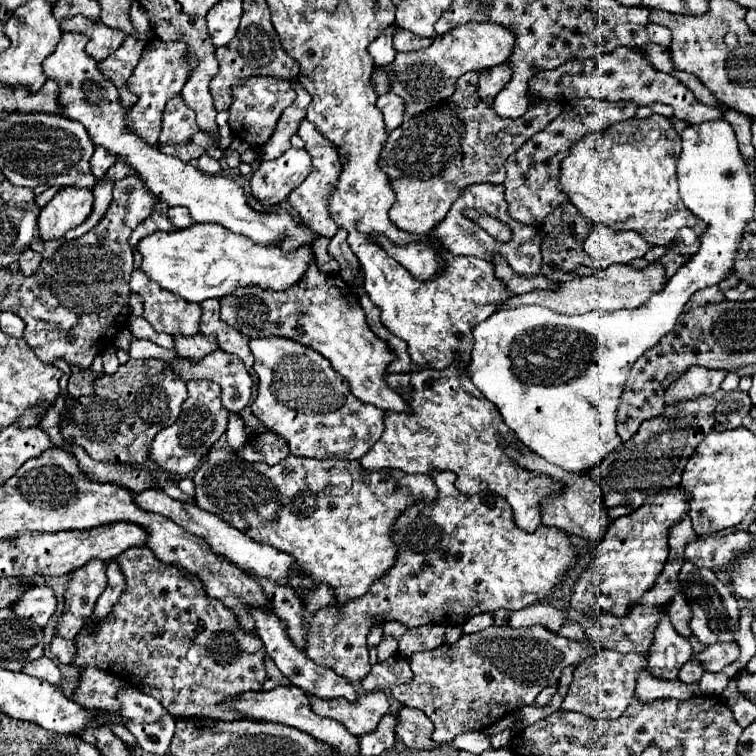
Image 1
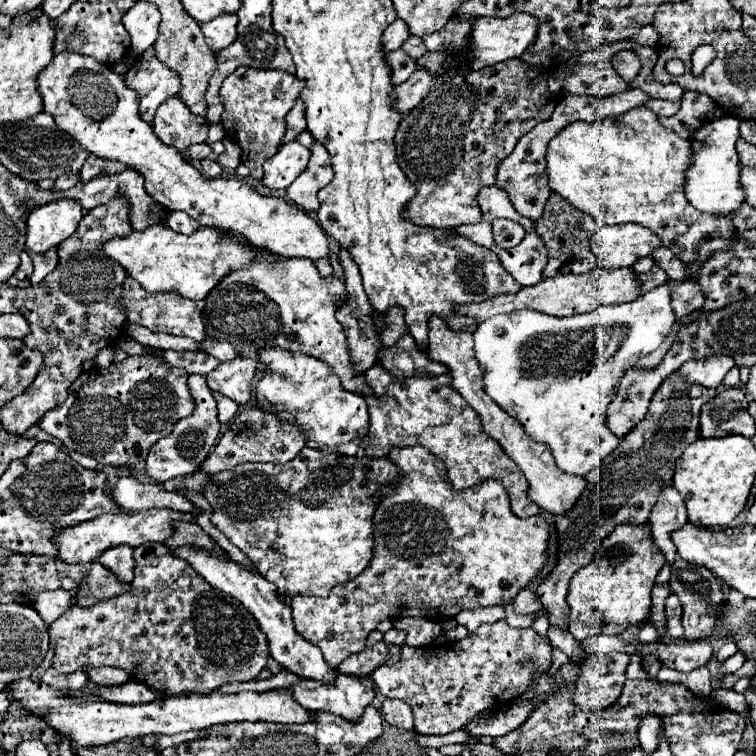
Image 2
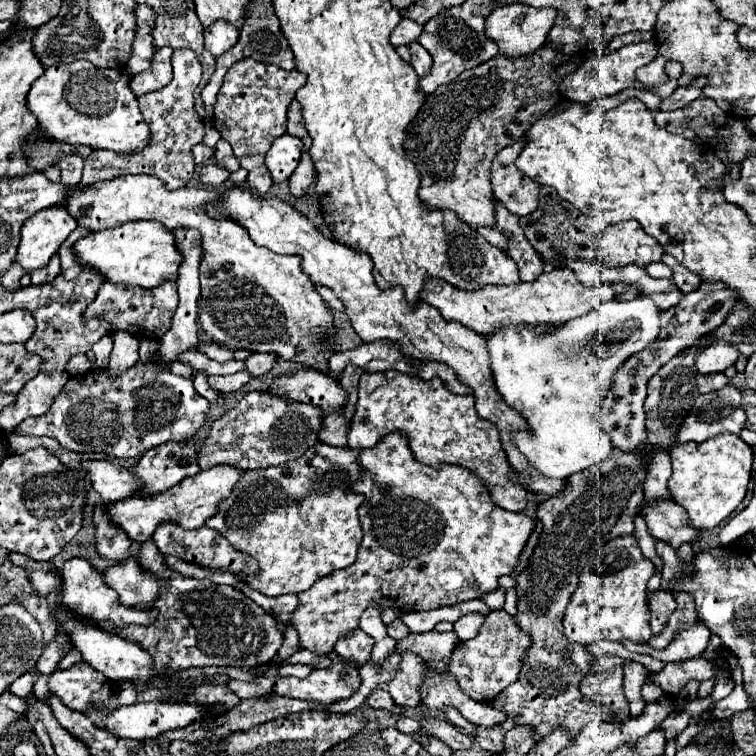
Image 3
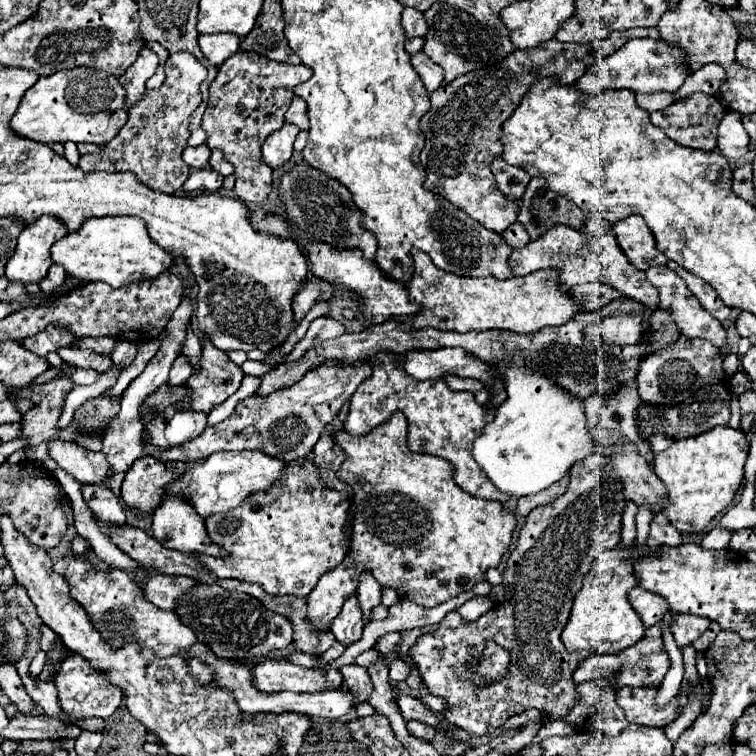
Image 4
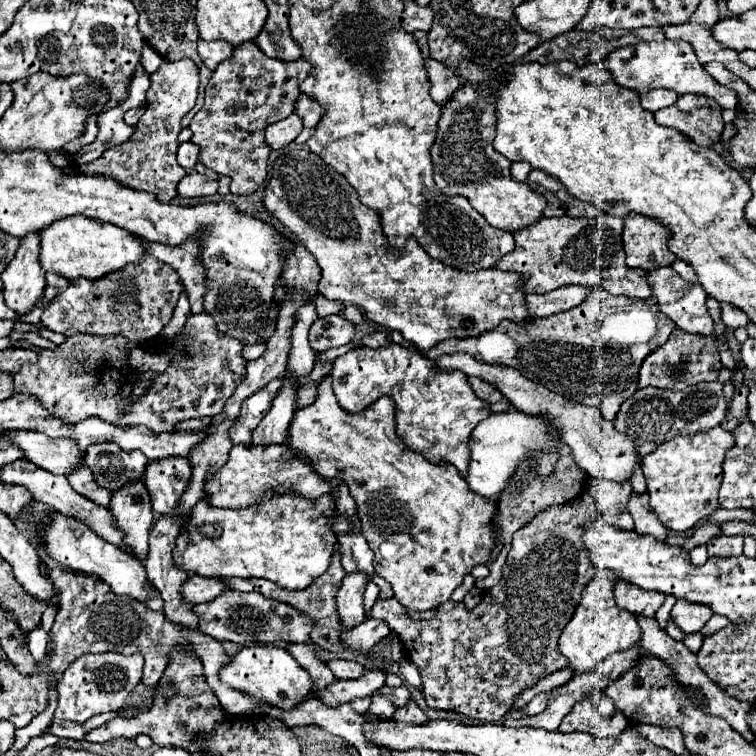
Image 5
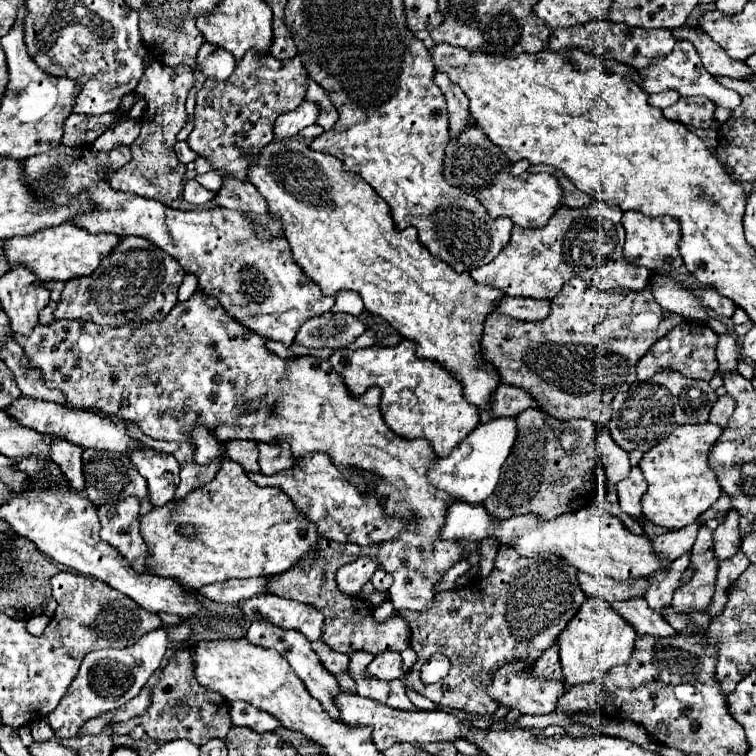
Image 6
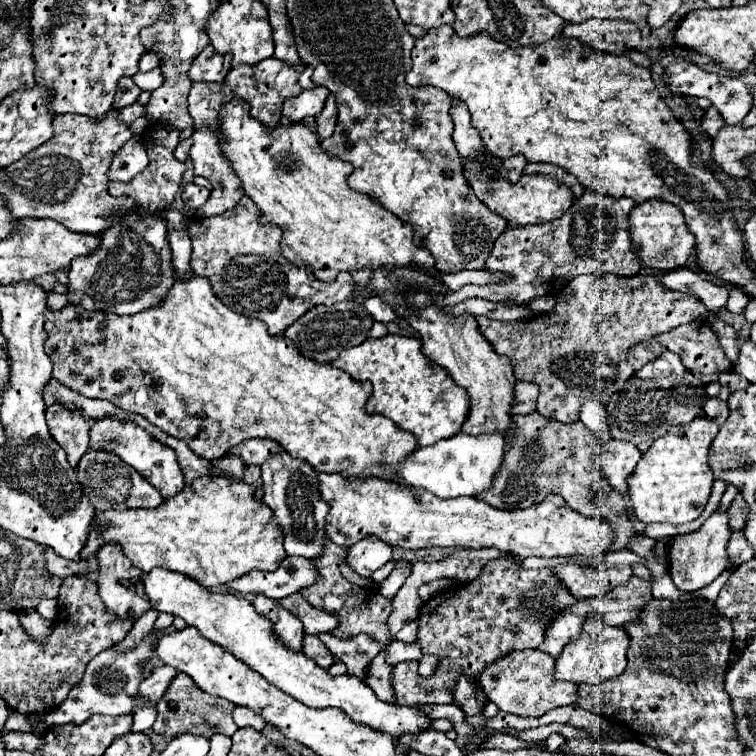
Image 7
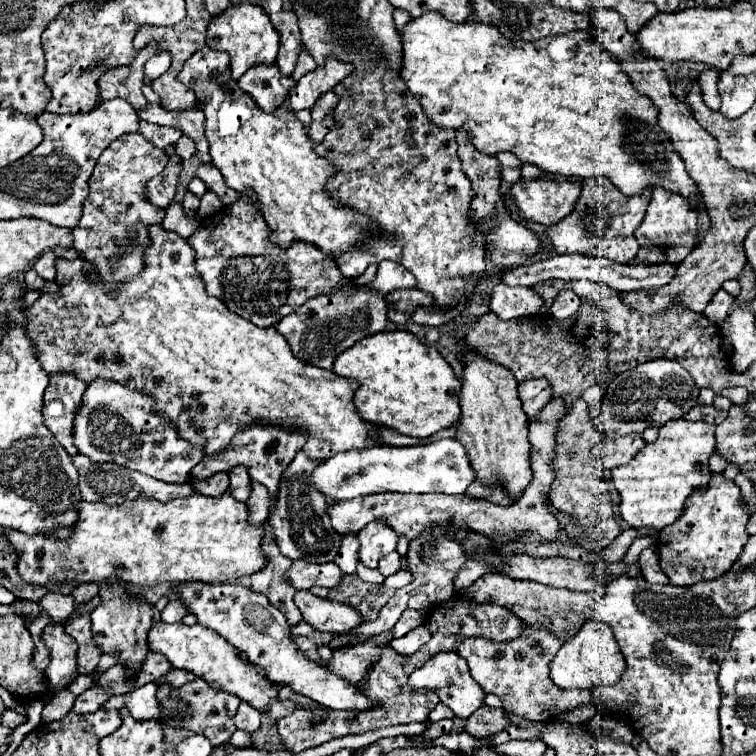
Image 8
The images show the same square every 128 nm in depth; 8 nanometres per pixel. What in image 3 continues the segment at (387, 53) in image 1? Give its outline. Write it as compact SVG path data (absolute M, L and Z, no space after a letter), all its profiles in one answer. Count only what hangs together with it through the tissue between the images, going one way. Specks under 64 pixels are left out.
M402 18L400 24L394 28L390 42L392 42L394 46L400 46L400 44L412 44L412 42L418 40L420 34L422 34L422 26L420 26L420 24L416 24L414 20Z

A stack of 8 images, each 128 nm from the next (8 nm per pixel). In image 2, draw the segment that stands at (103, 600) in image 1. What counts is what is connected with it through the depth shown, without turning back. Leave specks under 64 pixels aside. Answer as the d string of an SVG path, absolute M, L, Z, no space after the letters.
M120 544L114 548L108 548L100 554L98 562L104 564L108 570L116 572L116 576L120 576L120 580L128 580L132 582L134 578L134 548L128 544Z

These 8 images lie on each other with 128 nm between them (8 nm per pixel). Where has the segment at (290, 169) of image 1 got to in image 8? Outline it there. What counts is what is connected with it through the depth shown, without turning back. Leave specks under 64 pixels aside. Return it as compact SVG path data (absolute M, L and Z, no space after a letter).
M328 56L324 66L318 66L316 70L304 74L290 90L290 108L294 112L302 108L312 108L320 94L334 90L334 86L342 82L352 70L354 66L350 62L340 62L338 58Z

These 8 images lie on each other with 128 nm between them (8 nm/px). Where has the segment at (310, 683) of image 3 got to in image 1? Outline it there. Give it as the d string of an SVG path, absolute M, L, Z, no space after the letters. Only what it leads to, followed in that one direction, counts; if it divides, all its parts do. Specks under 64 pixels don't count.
M380 690L358 694L354 702L346 698L322 700L318 696L308 694L308 702L312 704L312 710L318 716L328 716L328 718L338 720L340 724L348 728L348 732L356 736L364 732L372 732L372 728L376 728L376 724L380 722L380 716L384 716L388 710L386 694Z

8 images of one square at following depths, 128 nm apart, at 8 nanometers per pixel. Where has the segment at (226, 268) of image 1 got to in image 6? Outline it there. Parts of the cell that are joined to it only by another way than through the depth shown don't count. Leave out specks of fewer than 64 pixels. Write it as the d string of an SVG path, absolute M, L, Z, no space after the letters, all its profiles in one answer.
M62 222L60 226L40 230L32 236L14 236L14 238L6 240L2 254L4 254L10 270L24 266L36 276L38 284L46 284L48 280L66 282L76 276L92 274L96 264L100 264L100 260L108 252L112 252L112 248L118 244L118 240L120 238L116 238L116 234L106 234L106 232L90 234L82 228L76 228L72 222Z

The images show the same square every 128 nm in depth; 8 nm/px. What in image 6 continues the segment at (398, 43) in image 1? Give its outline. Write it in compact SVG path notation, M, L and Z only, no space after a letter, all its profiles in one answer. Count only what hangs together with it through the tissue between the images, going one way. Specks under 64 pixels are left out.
M436 72L434 76L436 86L442 90L442 94L446 96L448 102L448 116L450 116L450 138L456 142L462 132L470 126L470 114L468 114L468 98L464 96L464 92L460 90L460 86L452 84L448 80L448 76L444 76L442 72Z

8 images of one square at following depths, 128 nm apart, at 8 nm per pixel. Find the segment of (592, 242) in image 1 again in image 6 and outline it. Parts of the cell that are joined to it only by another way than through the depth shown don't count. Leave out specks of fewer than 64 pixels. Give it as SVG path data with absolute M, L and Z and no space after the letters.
M624 212L622 226L626 230L624 256L630 264L646 266L654 274L664 274L664 276L678 274L684 270L684 262L682 262L682 256L678 252L682 232L680 232L680 222L676 218L672 218L672 216L650 218L650 216L644 216L640 212Z

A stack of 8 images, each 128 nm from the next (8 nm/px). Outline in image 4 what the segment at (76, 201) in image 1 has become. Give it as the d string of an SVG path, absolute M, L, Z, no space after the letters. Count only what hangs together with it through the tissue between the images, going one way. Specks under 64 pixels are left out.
M42 216L32 228L24 228L18 236L18 246L6 264L6 278L22 284L38 284L44 280L52 266L50 246L64 234L68 234L68 230L64 224L56 224L52 216Z

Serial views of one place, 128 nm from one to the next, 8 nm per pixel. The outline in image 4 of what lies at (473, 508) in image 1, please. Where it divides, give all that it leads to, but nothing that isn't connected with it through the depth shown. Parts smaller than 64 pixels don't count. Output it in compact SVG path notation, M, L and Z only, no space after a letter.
M394 412L386 422L382 422L380 426L376 426L374 430L370 430L368 434L362 434L362 436L350 436L346 430L338 430L338 428L334 430L334 436L332 436L332 438L334 438L334 444L338 444L338 446L342 448L344 456L346 456L336 476L338 476L342 482L350 484L350 486L352 486L352 492L356 494L356 498L354 498L354 504L356 504L356 524L354 524L354 528L352 528L354 544L352 544L350 556L348 556L346 560L342 560L342 564L340 564L338 568L334 568L332 572L324 574L324 576L320 578L320 582L316 584L316 588L308 594L308 618L310 618L314 624L318 624L320 630L330 630L330 622L332 622L332 618L340 612L344 600L346 600L350 594L356 592L356 574L358 574L360 570L364 570L364 568L368 568L368 570L374 574L374 578L380 582L380 586L396 588L396 592L398 592L404 600L416 602L416 604L420 604L420 606L424 606L424 608L434 608L434 606L438 606L438 604L442 604L442 602L454 598L454 596L460 594L462 590L470 590L476 582L484 580L484 570L486 570L486 568L492 568L492 566L496 568L496 566L500 564L500 558L506 554L506 550L508 550L508 546L510 546L512 530L516 528L516 518L508 512L508 508L506 508L504 504L500 504L500 502L476 498L476 496L464 492L464 490L454 482L454 478L452 478L452 466L450 466L446 460L440 460L440 458L428 456L428 454L414 454L414 452L410 452L408 446L406 446L407 429L408 422L404 414L402 412Z

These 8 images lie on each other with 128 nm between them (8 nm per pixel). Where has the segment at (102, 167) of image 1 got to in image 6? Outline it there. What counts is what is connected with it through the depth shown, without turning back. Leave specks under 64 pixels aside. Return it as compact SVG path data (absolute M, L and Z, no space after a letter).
M154 60L142 74L136 92L142 94L148 100L148 108L140 120L142 132L130 146L132 150L132 160L130 164L118 168L108 176L108 182L114 190L122 192L132 192L136 196L160 200L162 204L170 204L178 198L182 186L184 186L184 172L186 164L176 160L174 154L174 144L178 132L186 124L186 112L184 112L184 102L188 96L188 90L192 88L192 72L184 66L178 68L168 68Z

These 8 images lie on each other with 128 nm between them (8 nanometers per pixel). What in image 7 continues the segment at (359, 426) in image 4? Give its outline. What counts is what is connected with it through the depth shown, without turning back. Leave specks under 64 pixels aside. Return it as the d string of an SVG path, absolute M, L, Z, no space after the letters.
M396 334L368 338L358 346L342 350L332 366L348 372L354 380L372 382L374 390L368 398L366 412L394 420L398 428L412 432L420 446L458 434L466 420L468 396L464 394L464 388L422 352L422 342L416 338Z

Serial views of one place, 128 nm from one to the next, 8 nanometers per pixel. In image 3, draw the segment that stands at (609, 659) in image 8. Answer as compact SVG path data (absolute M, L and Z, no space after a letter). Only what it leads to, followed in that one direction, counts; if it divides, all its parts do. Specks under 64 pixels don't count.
M624 536L620 540L610 540L604 548L600 548L586 564L586 568L580 574L580 584L574 590L570 604L564 614L564 636L570 642L578 644L596 644L602 640L634 640L634 642L648 642L652 638L650 632L650 616L648 616L648 604L646 604L646 584L648 578L654 572L654 564L642 556L634 536Z

